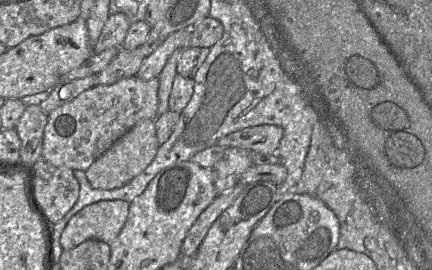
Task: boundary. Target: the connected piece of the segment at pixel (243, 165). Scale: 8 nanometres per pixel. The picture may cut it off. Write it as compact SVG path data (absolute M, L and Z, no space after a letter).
M227 148L226 155L213 168L216 172L216 196L232 189L238 183L240 177L253 165L251 153L256 152L239 148Z

